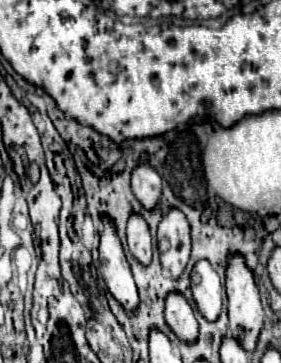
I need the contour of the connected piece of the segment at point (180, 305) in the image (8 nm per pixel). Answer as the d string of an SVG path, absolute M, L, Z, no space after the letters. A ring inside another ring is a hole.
M170 291L166 295L166 325L184 341L196 341L198 337L198 321L186 297L178 291Z

